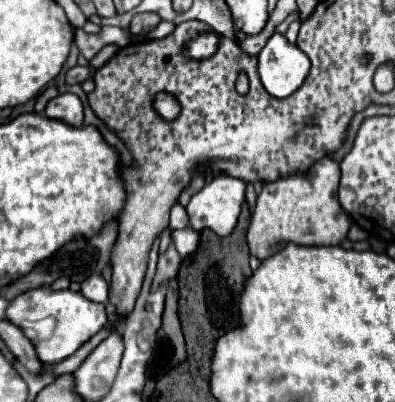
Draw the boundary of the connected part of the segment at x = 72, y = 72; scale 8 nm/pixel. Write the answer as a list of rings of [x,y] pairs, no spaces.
[[[73,66],[65,72],[65,84],[81,84],[83,80],[87,80],[89,70],[85,66]]]

